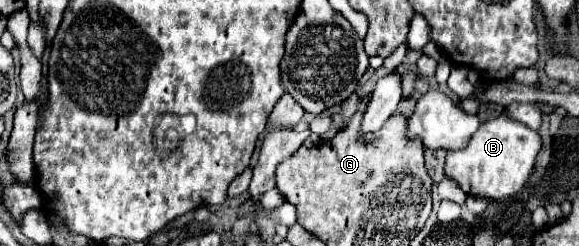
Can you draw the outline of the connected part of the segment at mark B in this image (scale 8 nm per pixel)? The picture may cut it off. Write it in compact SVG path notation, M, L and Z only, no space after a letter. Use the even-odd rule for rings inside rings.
M502 113L482 123L482 127L470 137L464 149L448 151L444 173L446 177L454 179L466 195L486 199L506 199L518 193L528 181L540 147L542 141L534 129Z

